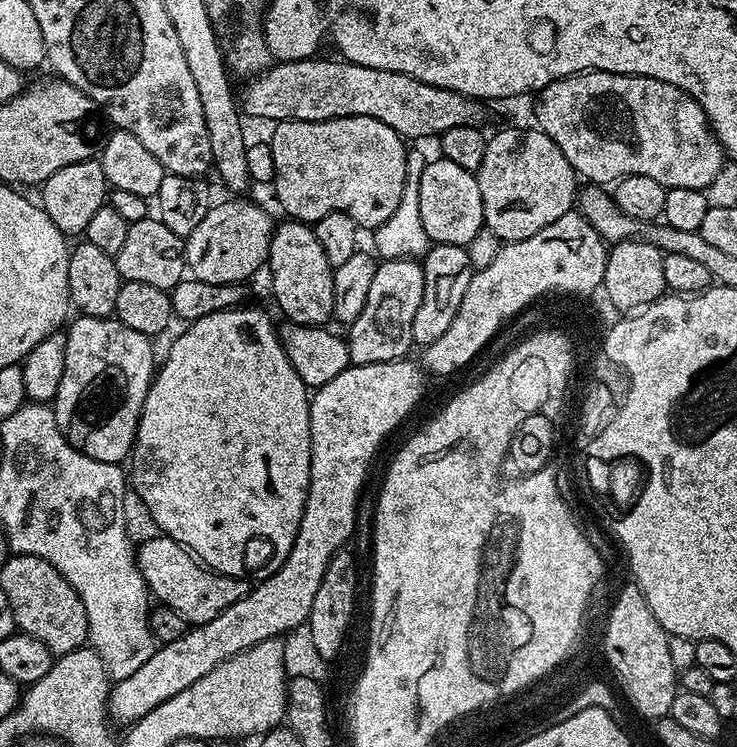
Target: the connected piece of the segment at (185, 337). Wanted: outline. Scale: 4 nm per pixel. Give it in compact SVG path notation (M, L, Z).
M248 307L227 308L206 314L206 318L191 321L185 327L188 329L169 346L168 353L162 356L162 363L153 375L152 384L144 399L136 440L132 444L130 488L131 491L132 488L136 491L137 498L144 503L149 518L160 527L157 529L187 548L201 564L227 576L251 578L259 582L274 574L282 566L282 562L286 562L290 546L294 546L298 526L302 522L310 486L310 389L304 385L302 378L298 378L290 358L286 358L277 325L272 325L271 318L262 309Z

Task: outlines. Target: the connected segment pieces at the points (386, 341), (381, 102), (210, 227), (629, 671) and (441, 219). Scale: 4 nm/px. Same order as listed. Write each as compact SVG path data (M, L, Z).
M380 260L370 281L370 294L366 294L366 306L362 314L346 332L348 358L352 364L373 364L402 360L413 351L412 327L414 314L422 306L424 266L415 260Z
M343 58L320 59L281 60L257 72L238 96L243 115L271 122L322 122L351 116L378 118L378 122L386 122L390 130L412 142L420 142L416 140L423 136L439 138L446 130L454 130L454 126L480 128L483 125L485 105L472 96L430 86L394 70L378 70Z
M228 198L221 204L213 203L206 218L194 226L186 238L184 258L191 279L215 284L239 284L248 282L256 271L265 267L274 220L268 217L264 208L244 200L248 198Z
M628 582L617 596L615 593L610 610L613 613L612 627L609 628L608 649L603 659L612 667L627 707L632 707L649 722L655 722L671 713L678 691L678 673L674 662L670 662L669 635L658 618L654 618L642 590L634 582Z
M429 159L425 163L422 170L422 182L418 182L418 206L422 213L422 226L432 244L462 244L467 246L470 238L474 238L474 234L478 234L478 230L484 227L482 190L478 190L476 173L462 170L462 166L449 160L435 159Z

